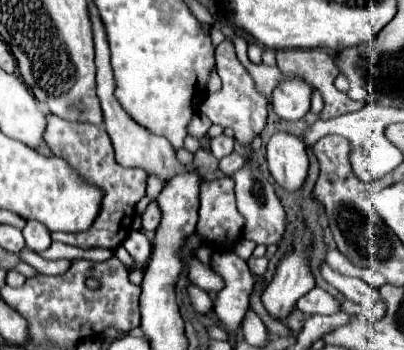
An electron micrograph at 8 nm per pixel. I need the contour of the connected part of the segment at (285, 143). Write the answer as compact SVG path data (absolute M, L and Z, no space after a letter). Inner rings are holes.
M276 132L268 142L268 168L286 190L298 190L308 174L306 144L288 132Z

